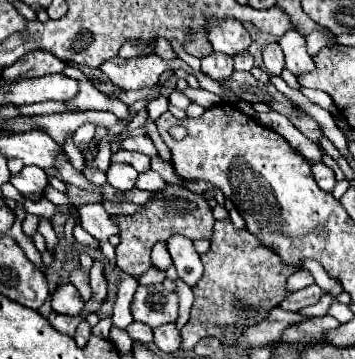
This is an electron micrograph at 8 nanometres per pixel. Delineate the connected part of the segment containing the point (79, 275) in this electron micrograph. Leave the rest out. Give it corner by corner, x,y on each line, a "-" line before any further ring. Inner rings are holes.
75,267
71,273
69,273
69,281
79,289
81,297
85,301
89,301
93,297
93,291
91,291
91,285
89,285
89,273
81,267

